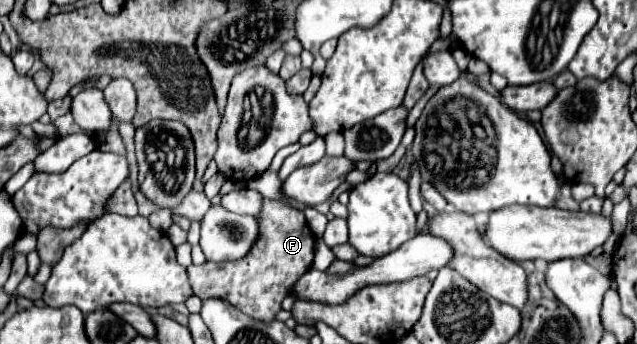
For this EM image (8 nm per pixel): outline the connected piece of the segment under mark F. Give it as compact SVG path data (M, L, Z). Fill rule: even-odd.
M263 200L261 212L257 214L257 224L259 236L245 258L189 266L187 274L191 288L199 298L223 296L247 316L261 322L273 322L281 310L283 298L293 292L297 280L311 268L317 240L305 220L305 214L279 200Z

